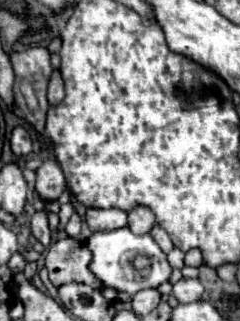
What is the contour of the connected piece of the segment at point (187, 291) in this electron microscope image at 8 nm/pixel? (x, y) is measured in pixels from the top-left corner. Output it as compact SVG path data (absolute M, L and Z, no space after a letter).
M180 279L178 283L174 283L174 289L172 289L172 295L180 303L198 301L202 293L204 293L204 285L200 283L200 279Z

